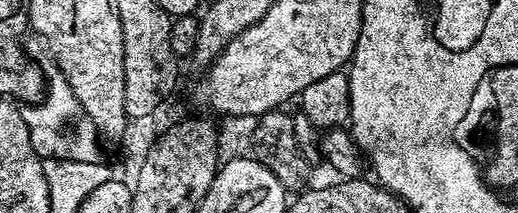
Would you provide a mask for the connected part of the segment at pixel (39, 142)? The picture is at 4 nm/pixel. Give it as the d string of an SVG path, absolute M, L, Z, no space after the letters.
M53 75L48 78L47 88L40 103L29 103L21 109L23 119L29 128L29 138L38 157L56 157L59 160L88 161L94 155L99 142L95 123L87 119L75 91L65 82L64 77Z

